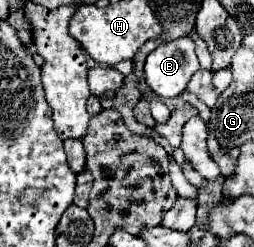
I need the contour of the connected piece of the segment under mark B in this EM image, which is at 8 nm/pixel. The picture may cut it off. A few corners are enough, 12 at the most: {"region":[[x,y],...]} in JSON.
{"region":[[187,36],[157,46],[147,84],[163,100],[179,96],[197,70]]}

